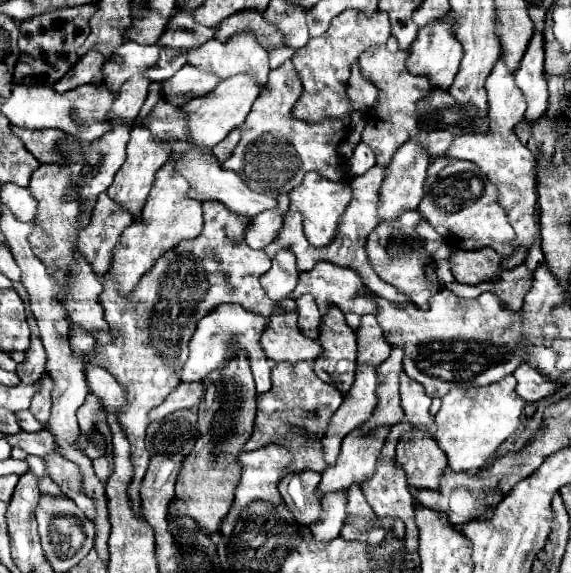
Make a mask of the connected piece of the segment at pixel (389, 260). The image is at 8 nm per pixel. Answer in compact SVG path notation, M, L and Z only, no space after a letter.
M411 210L411 212L403 212L399 218L391 220L389 224L379 222L379 226L367 236L365 250L367 250L373 270L379 274L381 280L395 286L415 306L427 308L427 300L431 298L431 294L435 294L441 288L441 284L435 274L435 262L419 244L419 238L415 232L419 220L421 220L419 212Z

